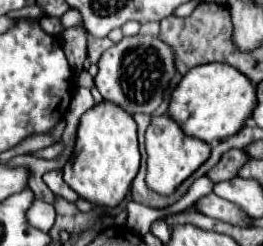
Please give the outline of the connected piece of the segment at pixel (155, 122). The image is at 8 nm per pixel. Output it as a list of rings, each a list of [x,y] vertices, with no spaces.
[[[168,114],[152,116],[146,130],[146,154],[148,154],[148,176],[146,184],[158,194],[172,194],[178,184],[182,184],[202,162],[210,156],[210,144],[198,138],[190,138],[180,124]]]

